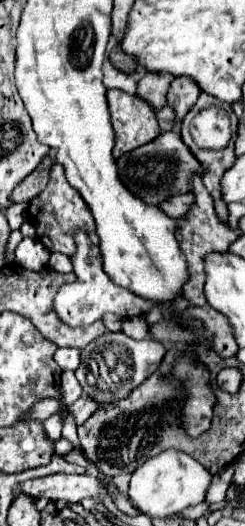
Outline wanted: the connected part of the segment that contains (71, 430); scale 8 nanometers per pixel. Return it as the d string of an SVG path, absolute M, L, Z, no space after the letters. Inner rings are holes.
M64 411L62 415L66 417L66 427L64 427L64 431L62 431L62 437L68 439L72 445L76 445L76 443L78 443L78 435L76 435L76 427L74 427L74 423L72 423L72 417L70 417L66 411Z

